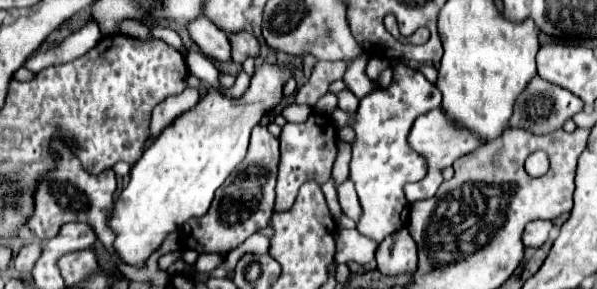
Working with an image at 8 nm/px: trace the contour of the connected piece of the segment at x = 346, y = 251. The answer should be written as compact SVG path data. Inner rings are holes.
M339 227L337 229L337 263L349 263L349 261L355 261L355 263L371 263L373 257L375 257L375 249L377 249L377 241L371 241L369 237L363 237L359 231L355 229L343 229Z

